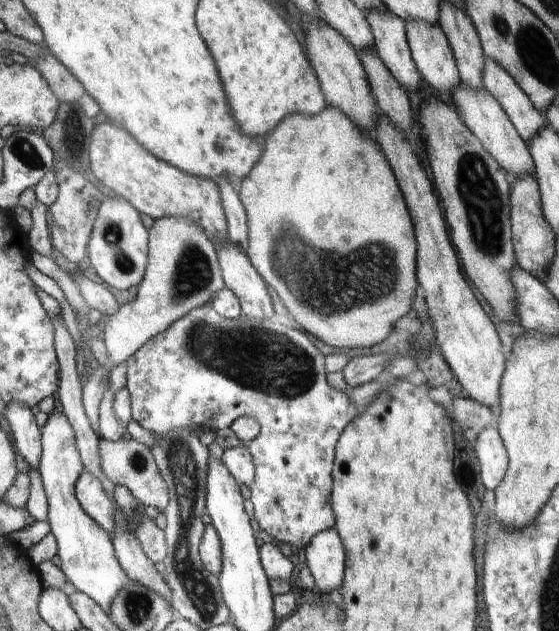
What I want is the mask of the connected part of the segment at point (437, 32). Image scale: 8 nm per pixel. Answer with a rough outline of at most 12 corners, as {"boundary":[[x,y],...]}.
{"boundary":[[408,21],[412,57],[424,81],[451,93],[461,77],[439,25]]}

